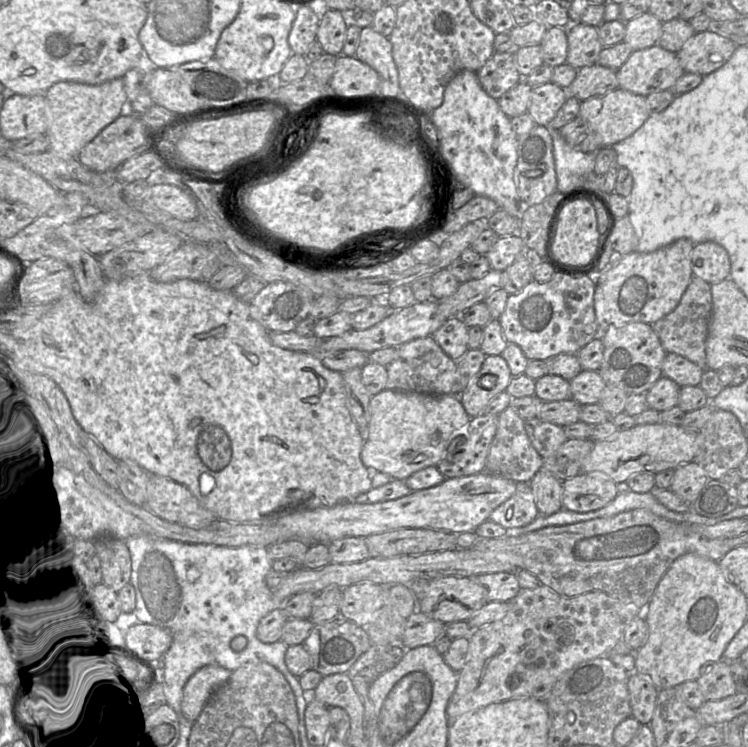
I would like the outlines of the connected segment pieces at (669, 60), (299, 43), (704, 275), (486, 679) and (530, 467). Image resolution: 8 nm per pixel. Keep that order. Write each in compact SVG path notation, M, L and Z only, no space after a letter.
M656 44L630 54L617 70L618 87L648 96L672 89L684 73L677 54Z
M309 5L295 9L296 16L288 35L288 43L292 53L305 55L311 44L316 41L319 19Z
M704 241L694 244L691 267L694 276L714 284L730 277L731 262L728 251L722 245Z
M541 585L530 590L519 590L516 596L507 602L507 613L501 620L485 627L473 630L467 637L468 649L466 661L463 668L458 672L455 690L445 710L447 727L450 725L450 723L454 723L458 718L492 704L502 704L503 702L518 700L546 701L555 683L563 674L571 670L575 665L607 655L609 651L615 646L615 644L621 640L626 624L635 616L642 615L643 609L640 609L636 605L616 602L608 598L603 593L585 593L571 598L560 598L555 595L548 587Z
M508 406L498 415L498 427L486 457L485 471L516 483L528 483L542 468L543 461L527 435L525 420Z

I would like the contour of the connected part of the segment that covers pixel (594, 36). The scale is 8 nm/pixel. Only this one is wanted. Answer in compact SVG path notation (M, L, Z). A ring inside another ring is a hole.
M570 19L567 26L567 63L579 69L597 62L603 45L600 42L598 27L575 22Z

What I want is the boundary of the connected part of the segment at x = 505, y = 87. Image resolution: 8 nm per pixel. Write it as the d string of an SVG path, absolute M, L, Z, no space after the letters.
M512 51L494 52L477 71L477 76L483 89L495 99L499 99L523 79Z

